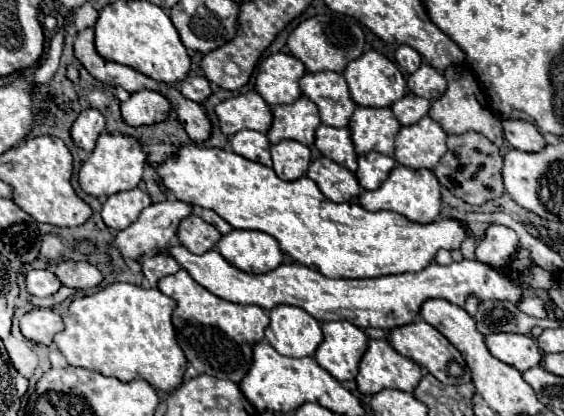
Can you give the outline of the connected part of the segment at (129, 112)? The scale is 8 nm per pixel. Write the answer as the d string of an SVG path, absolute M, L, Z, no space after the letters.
M137 91L125 103L121 103L121 117L127 125L153 125L165 121L169 115L169 101L157 91Z

